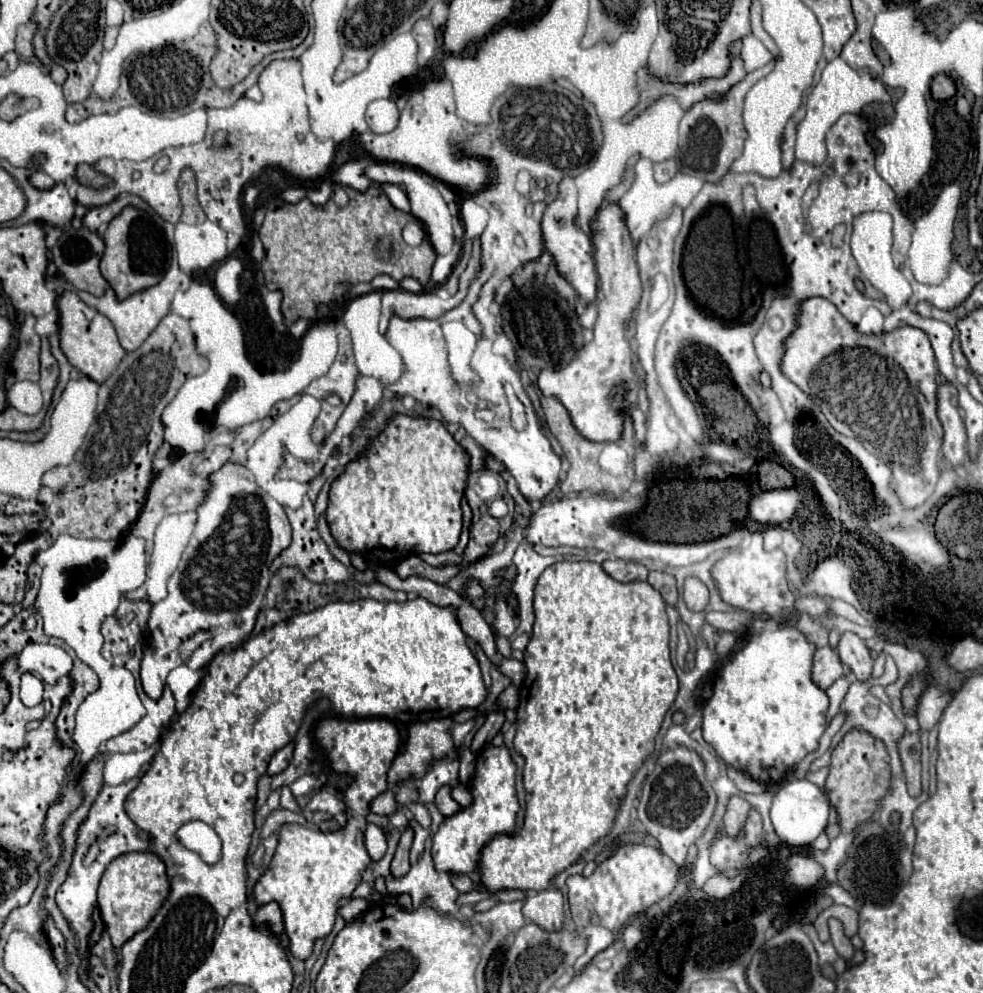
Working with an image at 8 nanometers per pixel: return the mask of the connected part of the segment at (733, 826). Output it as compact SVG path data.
M730 796L726 806L726 816L724 816L724 830L732 836L740 834L740 828L748 816L748 810L750 810L750 804L744 798Z

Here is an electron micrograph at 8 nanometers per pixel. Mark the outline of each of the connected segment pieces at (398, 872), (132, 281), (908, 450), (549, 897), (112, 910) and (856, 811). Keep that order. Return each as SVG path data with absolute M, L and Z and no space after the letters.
M406 828L400 842L398 842L398 848L396 848L396 854L394 854L394 860L392 860L392 866L390 866L392 876L404 876L410 870L408 852L410 852L412 838L414 838L414 832L410 828Z
M132 204L110 222L104 234L104 242L106 250L100 262L100 270L120 300L158 284L170 268L170 244L166 242L164 232L156 232L148 212L134 208Z
M812 296L812 298L806 298L800 302L798 306L798 314L796 314L796 326L794 326L794 332L790 332L790 336L784 340L784 356L782 356L782 364L780 364L784 376L788 380L792 380L804 394L808 394L822 410L822 414L828 418L830 426L844 434L844 436L850 436L850 438L856 438L858 442L862 442L862 446L876 454L880 460L884 460L892 470L894 470L894 490L898 492L902 504L906 508L914 508L918 504L922 504L932 492L934 492L934 486L938 482L938 462L940 462L940 446L942 446L942 426L938 422L938 416L936 416L936 376L938 376L938 368L936 368L936 362L934 362L934 352L932 352L932 346L928 342L928 336L920 330L920 328L912 328L912 326L902 326L902 328L896 328L892 332L882 332L882 334L872 334L870 340L866 334L858 332L854 324L850 324L838 310L834 304L830 304L830 300L826 298L820 298L820 296Z
M550 884L542 892L526 892L526 900L522 912L534 924L546 930L558 930L564 926L564 910L562 910L562 894L560 890Z
M130 852L114 858L100 880L98 886L98 908L104 920L104 926L110 934L112 946L120 948L136 932L144 930L154 918L156 910L162 906L170 890L164 862L150 852Z
M852 730L832 750L830 772L824 784L824 792L830 804L838 812L842 834L850 834L858 824L872 818L882 796L890 790L890 756L882 740L874 740L868 732Z

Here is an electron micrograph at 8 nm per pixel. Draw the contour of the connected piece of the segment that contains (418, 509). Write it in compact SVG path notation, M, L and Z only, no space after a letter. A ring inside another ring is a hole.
M394 414L386 428L368 440L368 446L356 460L348 462L344 472L330 486L326 510L328 526L334 538L348 552L358 552L368 560L380 562L382 550L400 550L402 554L446 552L458 544L462 530L460 500L470 474L470 456L444 428L440 420Z

